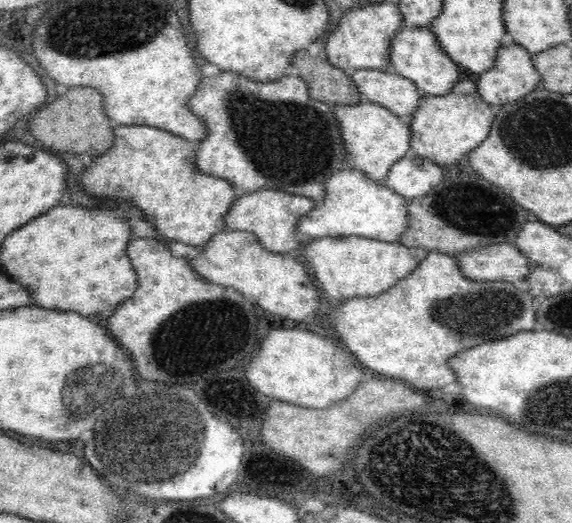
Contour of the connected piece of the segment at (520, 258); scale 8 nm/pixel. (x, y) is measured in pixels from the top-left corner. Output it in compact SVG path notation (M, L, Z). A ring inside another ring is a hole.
M511 243L479 246L477 249L457 253L457 264L465 277L477 281L506 281L514 285L525 284L529 275L529 261Z

